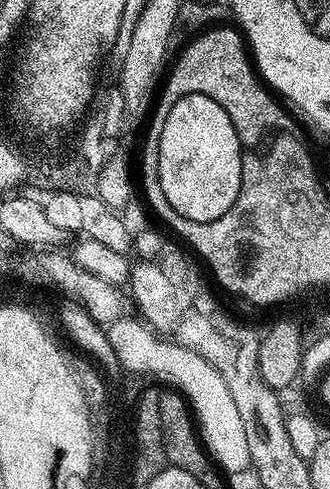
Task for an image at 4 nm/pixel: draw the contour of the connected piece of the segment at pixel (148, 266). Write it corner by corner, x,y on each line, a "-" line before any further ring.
171,251
160,254
154,260
137,260
129,277
128,289
141,318
158,333
173,332
176,325
195,305
193,305
200,283
195,269
180,255

